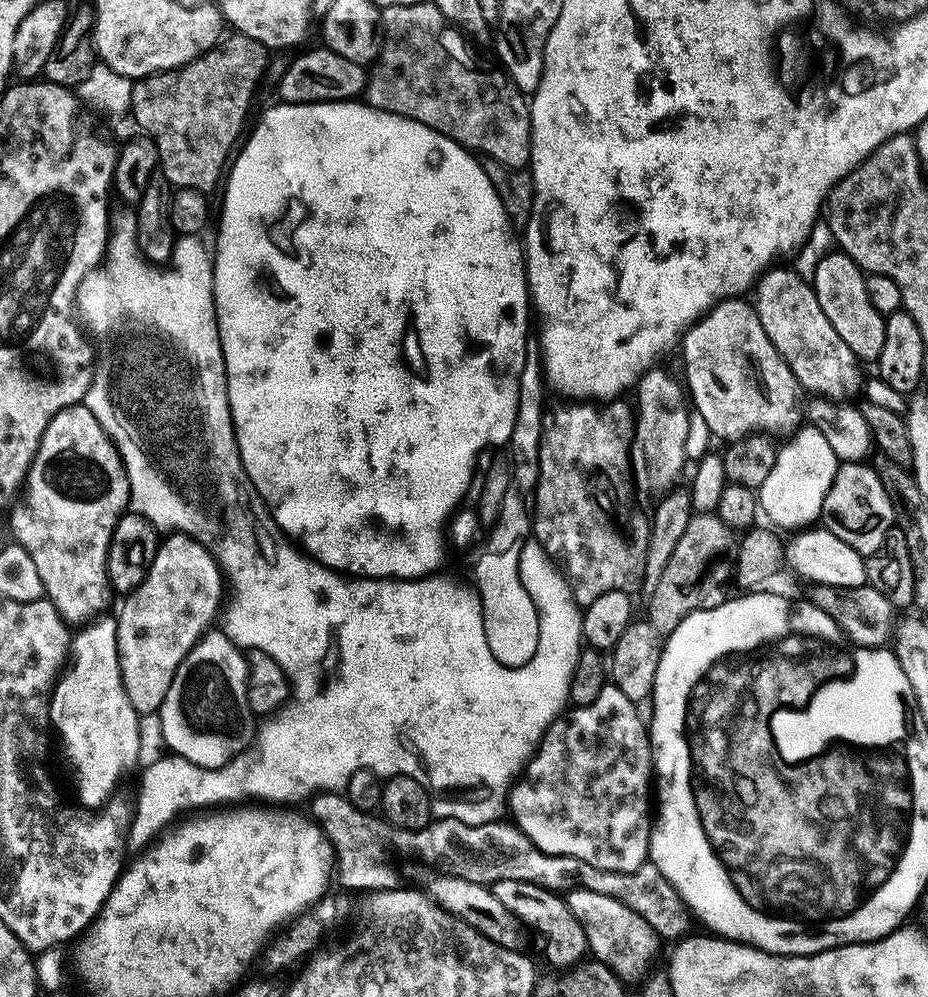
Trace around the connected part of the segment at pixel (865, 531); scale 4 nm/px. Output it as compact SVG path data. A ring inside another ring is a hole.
M844 462L834 474L834 480L826 490L826 498L822 502L820 520L830 534L842 538L846 546L850 546L859 556L873 556L882 546L886 534L896 522L894 506L890 502L890 494L880 481L880 473L866 462Z

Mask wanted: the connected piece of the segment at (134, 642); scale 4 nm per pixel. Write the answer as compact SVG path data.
M183 534L169 535L169 540L165 539L160 545L160 549L156 552L154 562L150 566L150 570L146 574L146 578L138 585L137 588L132 589L127 593L124 605L120 608L120 616L115 617L116 622L116 649L120 655L120 677L124 683L124 689L128 695L129 702L134 706L137 714L156 714L159 713L162 702L166 698L166 690L170 690L170 682L174 678L174 674L178 670L180 663L186 658L186 654L202 634L202 629L212 620L212 615L216 612L218 604L218 578L220 579L219 565L209 555L204 545L199 544L196 540L191 540L189 536Z

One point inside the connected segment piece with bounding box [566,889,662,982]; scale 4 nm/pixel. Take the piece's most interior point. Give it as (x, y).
(623, 941)

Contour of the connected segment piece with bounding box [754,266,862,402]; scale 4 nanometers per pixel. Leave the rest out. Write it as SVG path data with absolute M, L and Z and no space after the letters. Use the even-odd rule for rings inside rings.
M779 266L764 273L755 285L756 300L754 307L760 316L762 326L774 342L778 354L790 366L801 389L821 392L828 402L852 402L862 392L860 380L861 361L838 338L838 330L830 326L830 318L822 314L818 306L816 289L799 271L787 272ZM840 400L840 401L832 401Z

